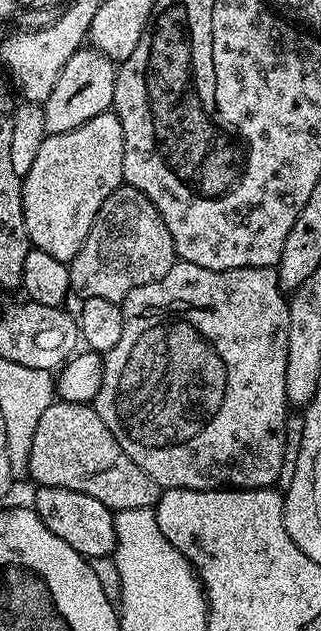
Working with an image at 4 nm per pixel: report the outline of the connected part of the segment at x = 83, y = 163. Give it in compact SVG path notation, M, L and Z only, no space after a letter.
M110 110L99 114L91 118L91 122L83 122L83 126L75 126L75 130L46 135L43 146L39 146L39 154L35 154L35 162L31 162L31 170L27 170L21 182L23 218L30 245L51 254L51 258L73 260L91 230L99 206L103 206L105 199L122 183L123 126L116 112Z

